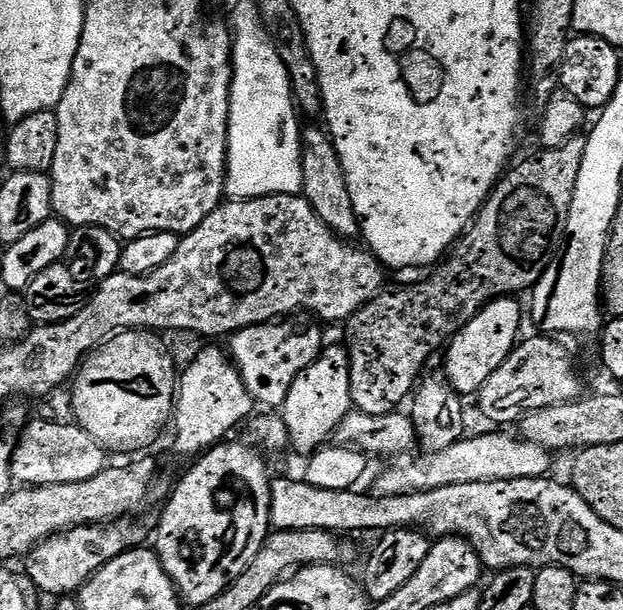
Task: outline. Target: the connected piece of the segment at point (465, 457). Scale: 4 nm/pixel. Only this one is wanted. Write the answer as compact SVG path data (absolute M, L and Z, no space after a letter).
M475 435L458 439L449 449L444 451L433 451L430 453L419 453L414 459L414 454L404 453L391 463L375 479L374 494L378 497L391 497L393 495L408 495L414 491L428 491L429 489L439 489L445 485L483 483L489 479L537 479L548 474L547 466L551 459L548 448L530 443L522 437L511 435Z

